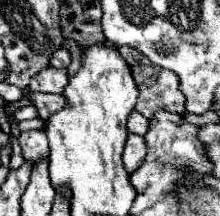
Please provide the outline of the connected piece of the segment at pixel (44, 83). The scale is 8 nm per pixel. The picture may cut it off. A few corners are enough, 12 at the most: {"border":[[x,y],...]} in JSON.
{"border":[[47,68],[31,78],[33,92],[63,94],[67,70]]}

